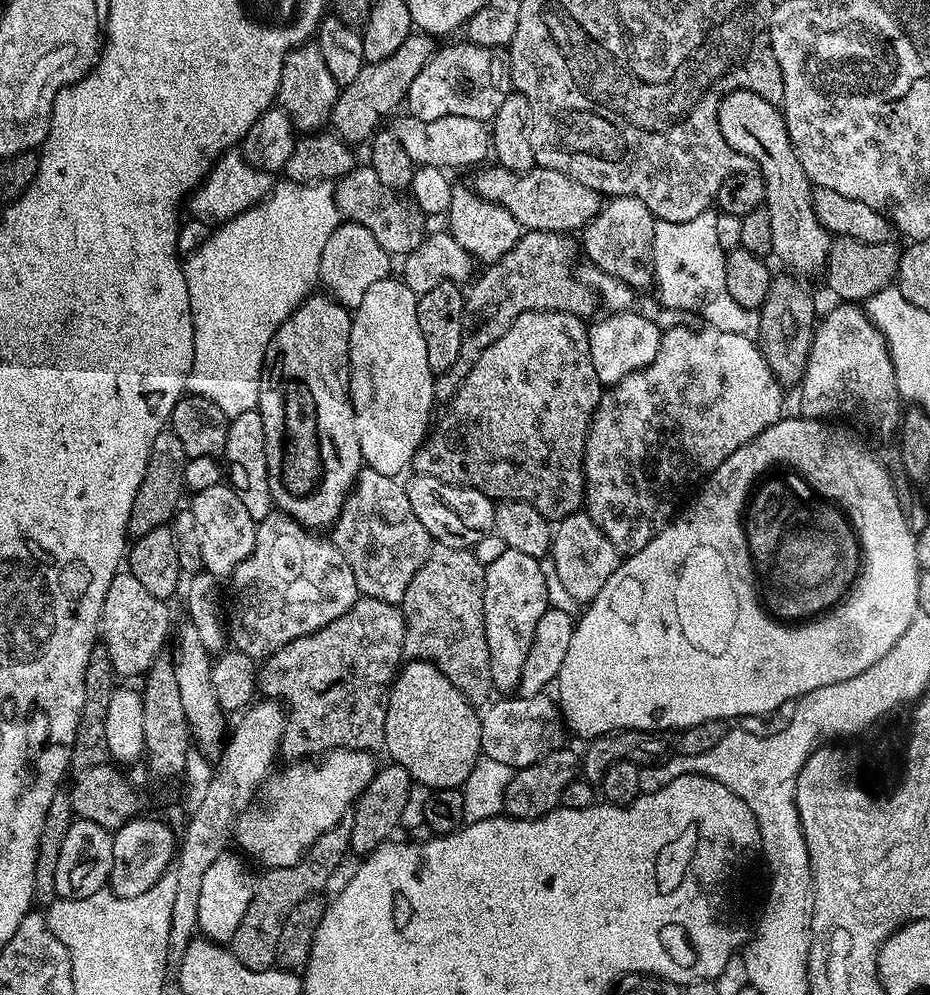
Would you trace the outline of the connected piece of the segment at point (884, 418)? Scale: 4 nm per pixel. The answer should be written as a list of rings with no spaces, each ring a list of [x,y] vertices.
[[[840,302],[837,304],[839,304],[837,308],[834,309],[824,321],[821,319],[814,328],[812,344],[808,347],[808,365],[804,370],[804,379],[801,380],[798,385],[798,391],[800,391],[800,408],[804,411],[801,413],[810,420],[829,420],[832,422],[844,422],[840,420],[849,420],[850,423],[857,424],[858,427],[865,428],[866,431],[873,432],[876,436],[884,436],[880,438],[888,438],[891,432],[893,435],[893,433],[899,429],[902,419],[902,401],[900,399],[900,391],[896,385],[896,375],[894,374],[892,359],[888,353],[888,344],[885,342],[883,336],[880,335],[879,330],[873,326],[872,321],[868,319],[863,307],[857,306],[855,303]]]

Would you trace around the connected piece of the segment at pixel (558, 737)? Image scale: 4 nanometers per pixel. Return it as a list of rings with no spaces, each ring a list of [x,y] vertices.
[[[512,694],[498,700],[489,703],[483,709],[480,718],[482,730],[480,750],[484,756],[494,758],[494,762],[502,762],[515,770],[538,762],[538,758],[550,754],[556,748],[565,747],[564,717],[560,714],[559,703],[553,697],[551,700],[548,694],[539,696]]]

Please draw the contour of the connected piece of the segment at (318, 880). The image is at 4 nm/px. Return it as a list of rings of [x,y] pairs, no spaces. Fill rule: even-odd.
[[[341,822],[335,824],[322,838],[310,846],[310,850],[302,860],[294,866],[269,868],[256,881],[254,898],[250,898],[250,906],[246,906],[246,915],[243,916],[238,930],[234,930],[234,938],[230,942],[232,953],[246,966],[255,972],[267,972],[276,964],[276,951],[278,950],[278,934],[282,934],[282,922],[298,902],[307,896],[323,893],[328,879],[336,872],[336,867],[344,860],[344,855],[350,852],[351,823]]]

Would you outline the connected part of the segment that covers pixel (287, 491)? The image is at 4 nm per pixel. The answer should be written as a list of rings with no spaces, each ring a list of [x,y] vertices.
[[[327,294],[309,296],[278,326],[261,368],[258,410],[266,430],[266,470],[272,502],[279,511],[313,530],[328,530],[336,523],[344,497],[351,491],[362,467],[354,406],[348,389],[352,317],[349,309]]]

